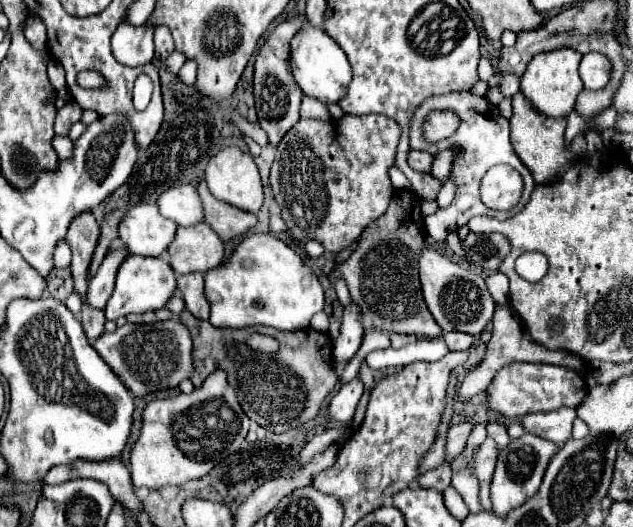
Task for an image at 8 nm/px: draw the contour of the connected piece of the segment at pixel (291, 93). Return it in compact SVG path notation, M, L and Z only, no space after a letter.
M305 16L291 18L283 24L279 24L265 40L259 56L255 58L255 106L261 128L269 136L269 144L277 146L279 140L285 136L285 132L299 120L299 104L301 104L301 88L293 80L293 74L289 72L289 40L299 32L301 24L305 22Z

